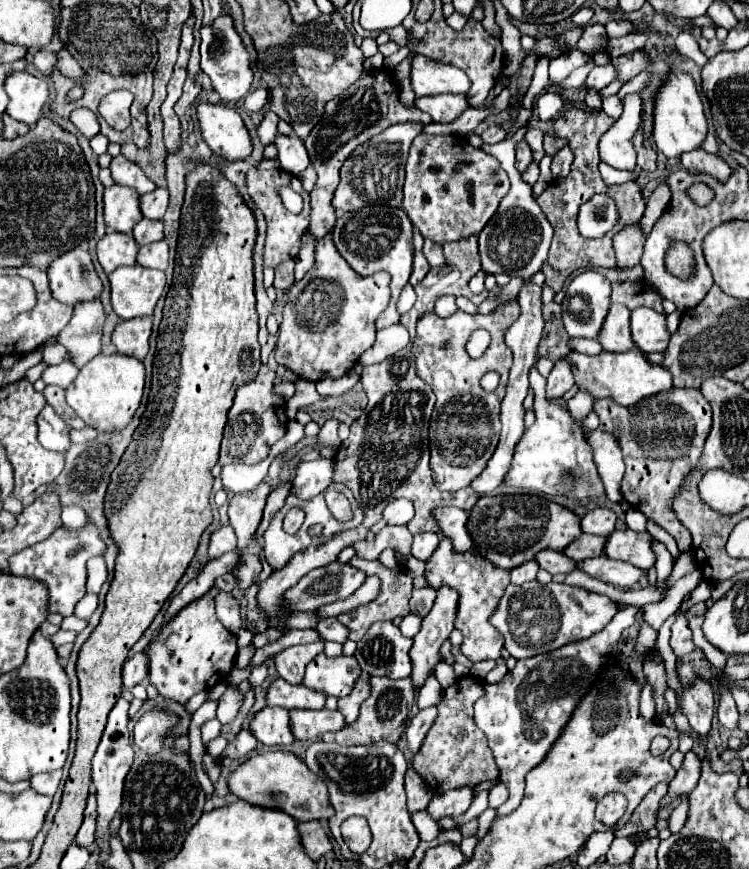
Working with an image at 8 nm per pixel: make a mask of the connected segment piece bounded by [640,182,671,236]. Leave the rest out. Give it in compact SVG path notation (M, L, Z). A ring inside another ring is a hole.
M661 182L661 184L655 188L655 192L651 194L651 198L647 200L645 212L640 220L641 227L646 236L649 235L655 222L662 215L663 210L665 210L665 204L667 204L669 198L671 198L671 192L669 192L669 188L665 186L665 182Z

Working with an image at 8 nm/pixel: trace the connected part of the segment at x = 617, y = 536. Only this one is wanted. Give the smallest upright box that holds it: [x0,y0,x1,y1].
[605,530,657,568]

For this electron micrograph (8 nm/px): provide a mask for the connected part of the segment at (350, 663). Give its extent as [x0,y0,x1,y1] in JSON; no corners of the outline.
[303,654,361,696]

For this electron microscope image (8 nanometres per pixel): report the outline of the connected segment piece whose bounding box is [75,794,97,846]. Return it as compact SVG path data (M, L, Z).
M89 794L89 800L87 800L87 808L85 808L85 820L83 820L83 826L79 828L77 832L77 838L75 842L79 842L79 846L91 846L95 842L95 794Z

